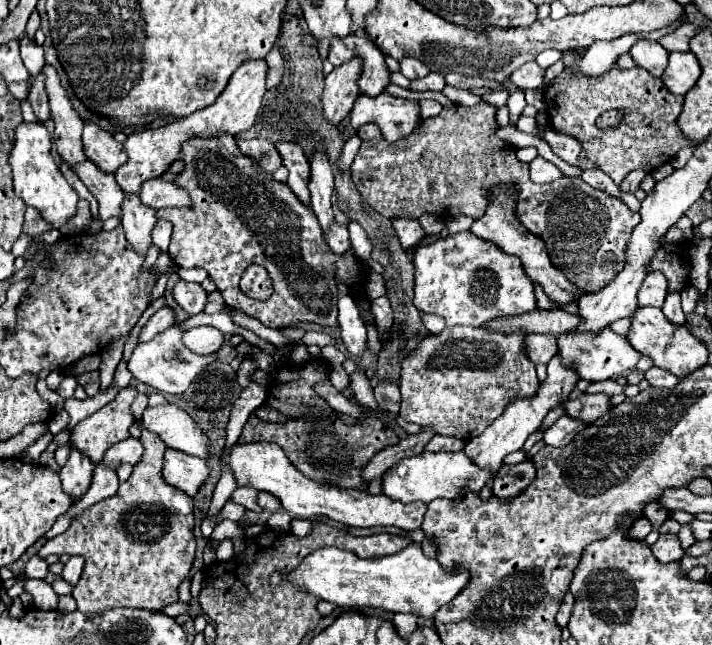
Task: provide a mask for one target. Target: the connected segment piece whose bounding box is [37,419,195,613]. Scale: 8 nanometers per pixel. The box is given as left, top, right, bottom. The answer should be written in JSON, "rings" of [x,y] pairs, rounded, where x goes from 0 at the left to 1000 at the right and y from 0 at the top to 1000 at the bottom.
{"rings":[[[198,650],[192,659],[204,702],[184,740],[167,752],[159,771],[108,798],[91,826],[69,836],[52,857],[58,867],[72,857],[119,864],[114,907],[105,907],[100,919],[117,950],[142,950],[159,941],[229,944],[249,932],[249,910],[265,891],[274,867],[271,774],[229,746],[226,718],[235,690],[223,674],[201,665]]]}

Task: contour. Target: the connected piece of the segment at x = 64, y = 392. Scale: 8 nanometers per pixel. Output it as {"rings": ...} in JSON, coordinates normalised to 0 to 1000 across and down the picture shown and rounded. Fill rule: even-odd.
{"rings":[[[94,581],[88,591],[86,591],[86,597],[83,597],[83,603],[80,603],[80,609],[88,616],[88,619],[97,619],[97,616],[103,616],[103,606],[105,606],[105,600],[108,600],[111,594],[108,594],[108,588],[105,584],[100,584],[100,581]]]}

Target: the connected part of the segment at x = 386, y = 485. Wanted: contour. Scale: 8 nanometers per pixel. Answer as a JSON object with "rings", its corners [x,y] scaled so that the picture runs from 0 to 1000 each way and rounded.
{"rings":[[[594,699],[591,705],[572,709],[552,721],[538,736],[538,767],[555,771],[597,771],[597,780],[608,774],[625,771],[639,774],[647,764],[673,764],[678,752],[690,752],[695,733],[687,727],[673,727],[664,715],[653,709],[650,699],[645,702],[603,702]]]}

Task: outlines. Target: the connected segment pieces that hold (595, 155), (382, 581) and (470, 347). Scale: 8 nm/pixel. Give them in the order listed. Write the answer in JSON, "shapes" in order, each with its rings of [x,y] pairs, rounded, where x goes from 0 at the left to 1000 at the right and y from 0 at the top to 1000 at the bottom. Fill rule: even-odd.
{"shapes":[[[[861,104],[841,119],[819,119],[794,107],[765,141],[765,163],[774,194],[808,212],[827,240],[827,250],[847,262],[867,287],[892,262],[912,268],[945,247],[956,231],[976,228],[976,219],[962,216],[951,194],[959,150],[940,144],[928,122],[914,119],[914,113],[897,104],[881,110]],[[853,169],[875,172],[875,188],[864,200],[838,197],[838,181]]],[[[577,842],[572,851],[532,867],[507,867],[493,854],[479,854],[473,848],[445,851],[403,891],[403,901],[428,913],[440,926],[471,935],[479,944],[527,941],[546,950],[577,947],[583,953],[594,953],[597,960],[608,960],[611,947],[650,913],[659,901],[659,888],[625,888],[611,867],[594,860],[588,842]]],[[[653,504],[650,507],[628,507],[617,519],[597,522],[594,529],[588,529],[588,535],[563,563],[563,637],[560,637],[560,647],[574,653],[574,656],[586,656],[594,665],[611,665],[611,671],[625,674],[625,678],[636,678],[636,681],[645,681],[645,684],[659,684],[662,678],[678,671],[681,662],[687,662],[712,634],[715,625],[721,625],[726,619],[746,619],[757,603],[757,588],[751,581],[751,566],[740,557],[737,544],[735,544],[735,535],[737,535],[737,522],[729,519],[729,516],[709,519],[709,516],[701,516],[701,513],[690,513],[690,510],[681,513],[681,510],[653,507]]]]}

